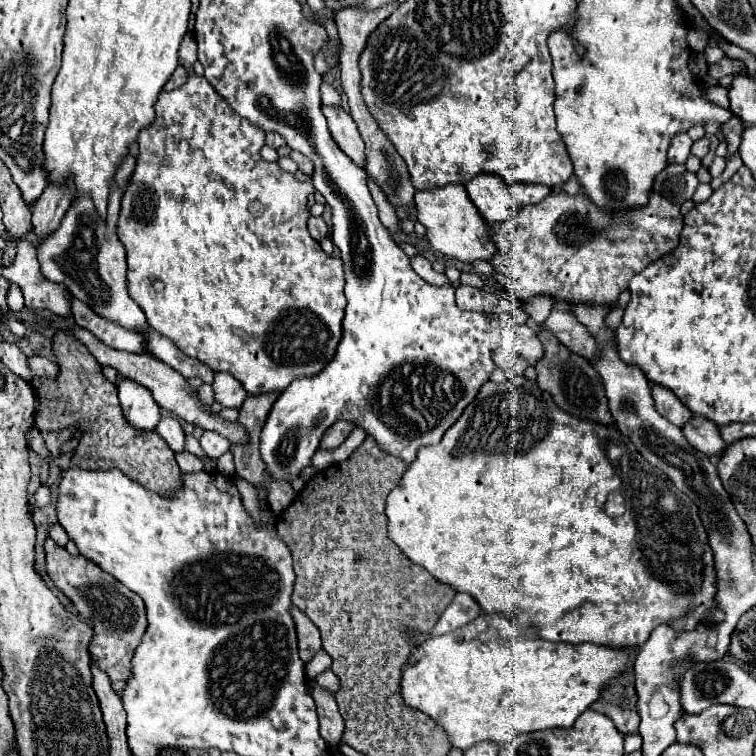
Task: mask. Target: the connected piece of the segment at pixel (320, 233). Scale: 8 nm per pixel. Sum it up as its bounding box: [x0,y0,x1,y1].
[308,217,328,241]

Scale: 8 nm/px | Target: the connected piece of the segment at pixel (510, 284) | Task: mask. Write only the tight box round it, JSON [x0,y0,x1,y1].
[490,191,684,305]

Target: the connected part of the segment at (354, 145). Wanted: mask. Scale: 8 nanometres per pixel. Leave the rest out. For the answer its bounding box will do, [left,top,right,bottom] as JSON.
[322,105,366,167]

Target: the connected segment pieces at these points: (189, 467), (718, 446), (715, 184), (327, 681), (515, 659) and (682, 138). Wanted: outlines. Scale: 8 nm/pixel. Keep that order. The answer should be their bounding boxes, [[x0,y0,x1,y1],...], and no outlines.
[[176,453,204,473],[682,417,726,457],[710,152,743,191],[316,669,338,693],[400,615,630,751],[668,133,692,163]]

